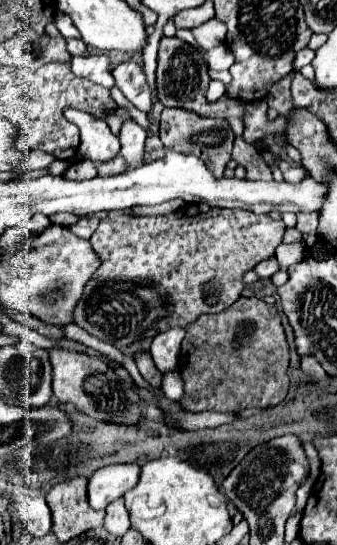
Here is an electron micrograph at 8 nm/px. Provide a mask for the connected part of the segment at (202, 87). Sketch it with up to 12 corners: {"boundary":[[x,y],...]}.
{"boundary":[[161,38],[157,98],[201,116],[243,116],[245,102],[207,102],[205,52]]}

